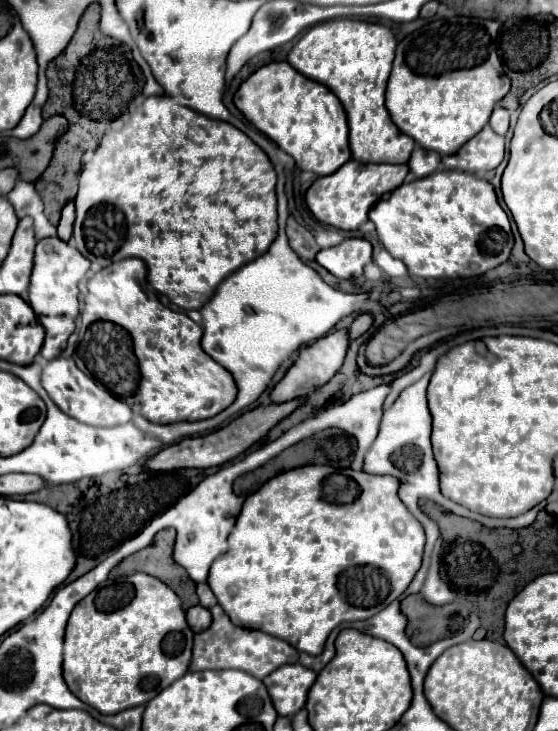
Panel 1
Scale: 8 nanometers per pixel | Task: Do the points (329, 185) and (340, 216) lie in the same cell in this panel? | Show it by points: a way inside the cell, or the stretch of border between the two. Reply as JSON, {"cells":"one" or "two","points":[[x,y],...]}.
{"cells":"one","points":[[329,202]]}

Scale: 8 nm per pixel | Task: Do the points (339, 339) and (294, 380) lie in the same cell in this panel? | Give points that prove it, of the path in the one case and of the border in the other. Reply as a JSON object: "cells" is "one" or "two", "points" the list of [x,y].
{"cells":"one","points":[[320,360]]}

